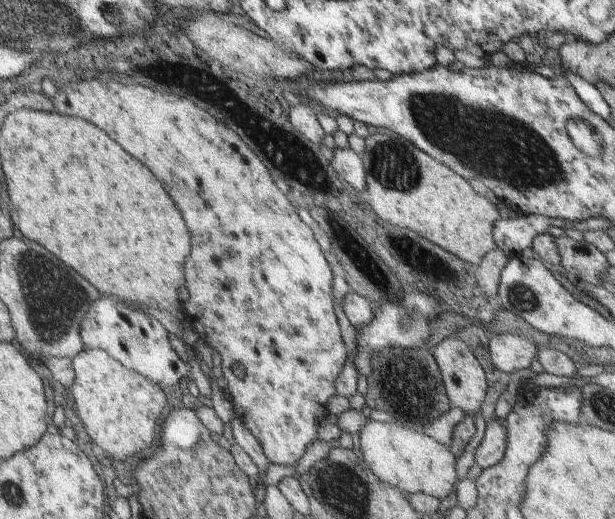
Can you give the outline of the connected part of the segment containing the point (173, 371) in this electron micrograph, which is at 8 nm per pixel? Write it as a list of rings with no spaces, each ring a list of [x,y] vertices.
[[[105,297],[93,303],[81,327],[87,348],[105,349],[129,368],[145,374],[158,384],[175,387],[183,377],[187,381],[191,379],[191,367],[178,356],[167,329],[155,317],[131,309],[117,297]]]

